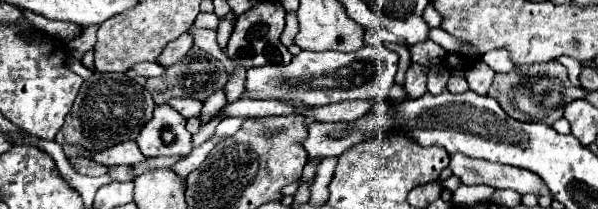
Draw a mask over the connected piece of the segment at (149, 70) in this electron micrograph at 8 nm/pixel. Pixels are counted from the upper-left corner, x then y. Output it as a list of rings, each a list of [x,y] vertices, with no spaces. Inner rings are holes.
[[[142,62],[142,64],[138,64],[138,66],[132,66],[132,70],[134,70],[138,76],[152,78],[152,76],[160,76],[160,74],[164,74],[166,68],[162,68],[162,66],[156,64],[156,62]]]

